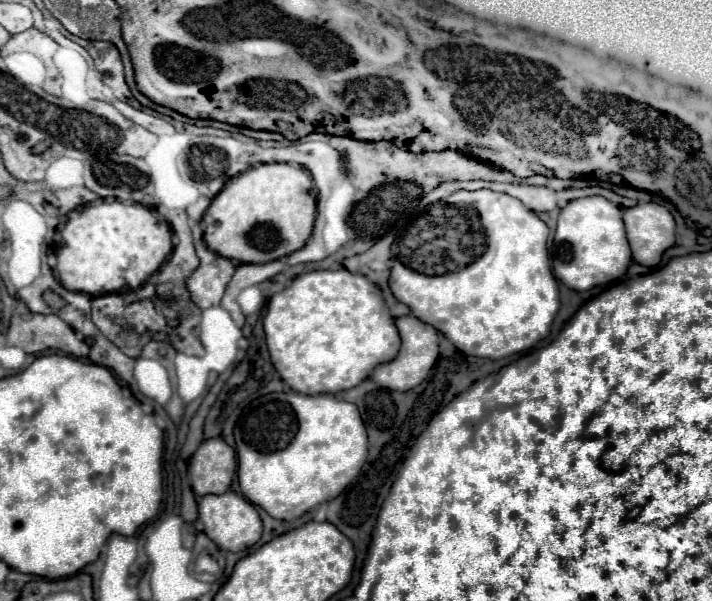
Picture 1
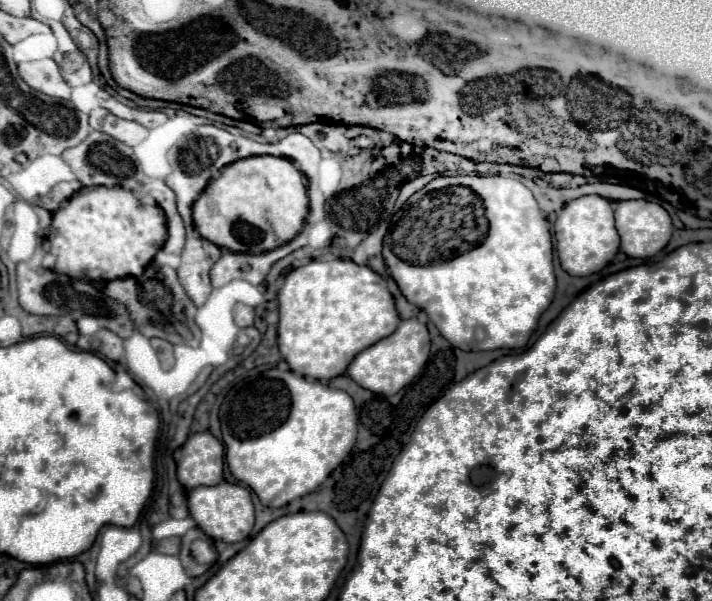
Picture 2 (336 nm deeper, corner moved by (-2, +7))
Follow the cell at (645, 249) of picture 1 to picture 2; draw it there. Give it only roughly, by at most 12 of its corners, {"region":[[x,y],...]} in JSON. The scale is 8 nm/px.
{"region":[[618,201],[616,231],[628,257],[648,259],[672,235],[652,201]]}

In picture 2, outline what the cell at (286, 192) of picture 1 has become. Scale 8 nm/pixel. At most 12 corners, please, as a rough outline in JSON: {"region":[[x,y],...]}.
{"region":[[258,155],[222,167],[192,205],[236,253],[298,235],[306,175]]}

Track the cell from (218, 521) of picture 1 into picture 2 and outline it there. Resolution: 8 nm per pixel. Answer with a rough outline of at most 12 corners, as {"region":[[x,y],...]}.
{"region":[[196,487],[188,511],[212,539],[242,541],[254,527],[250,491]]}

